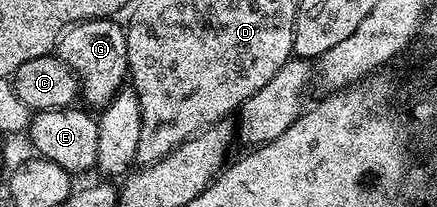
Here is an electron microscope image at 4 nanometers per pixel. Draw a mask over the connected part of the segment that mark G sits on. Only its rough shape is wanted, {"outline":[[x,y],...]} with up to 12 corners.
{"outline":[[117,20],[76,21],[56,55],[78,74],[87,106],[127,84],[126,31]]}

